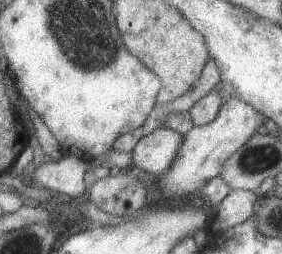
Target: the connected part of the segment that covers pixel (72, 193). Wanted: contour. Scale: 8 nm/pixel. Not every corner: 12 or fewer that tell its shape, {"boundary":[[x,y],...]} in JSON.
{"boundary":[[64,154],[41,163],[34,186],[77,201],[89,160]]}

